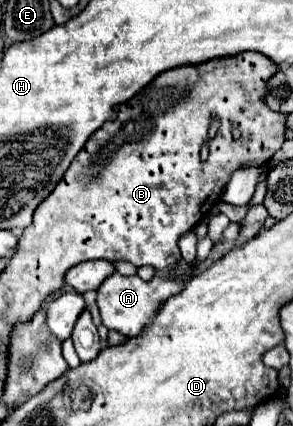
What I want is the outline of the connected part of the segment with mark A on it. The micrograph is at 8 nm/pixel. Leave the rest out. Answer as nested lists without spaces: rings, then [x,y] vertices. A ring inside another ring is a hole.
[[[110,275],[100,287],[98,287],[98,299],[96,305],[102,315],[102,323],[108,329],[120,331],[126,337],[134,337],[142,327],[146,327],[146,321],[152,319],[152,313],[158,311],[158,307],[174,293],[182,291],[184,279],[166,279],[166,277],[152,277],[150,281],[142,281],[138,275],[134,277],[124,277],[124,275]]]

